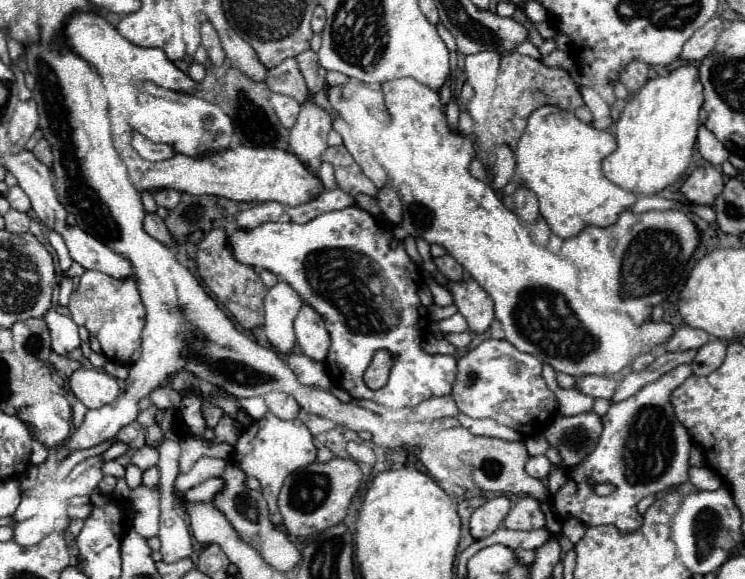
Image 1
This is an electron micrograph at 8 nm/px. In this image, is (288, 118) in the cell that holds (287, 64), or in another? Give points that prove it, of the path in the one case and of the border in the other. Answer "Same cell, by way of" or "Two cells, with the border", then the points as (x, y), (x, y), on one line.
Two cells, with the border (273, 92), (282, 95), (289, 95), (291, 98), (296, 99), (296, 101), (298, 101), (298, 103), (301, 104)

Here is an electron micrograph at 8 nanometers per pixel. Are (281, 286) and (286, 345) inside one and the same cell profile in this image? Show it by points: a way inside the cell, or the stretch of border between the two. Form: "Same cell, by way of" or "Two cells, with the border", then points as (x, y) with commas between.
Same cell, by way of (276, 316)

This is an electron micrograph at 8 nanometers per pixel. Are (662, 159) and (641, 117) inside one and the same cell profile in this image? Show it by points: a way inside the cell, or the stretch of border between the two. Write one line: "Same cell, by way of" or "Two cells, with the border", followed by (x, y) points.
Same cell, by way of (650, 138)

